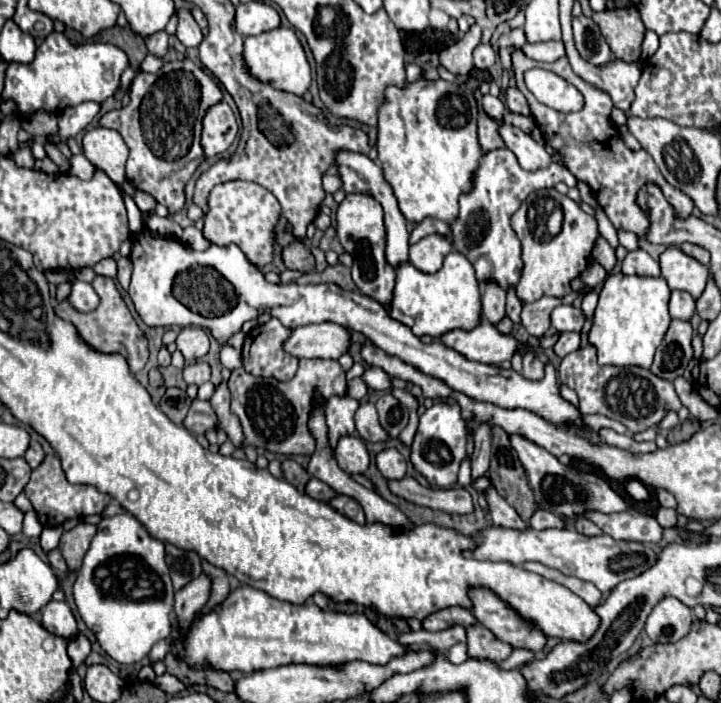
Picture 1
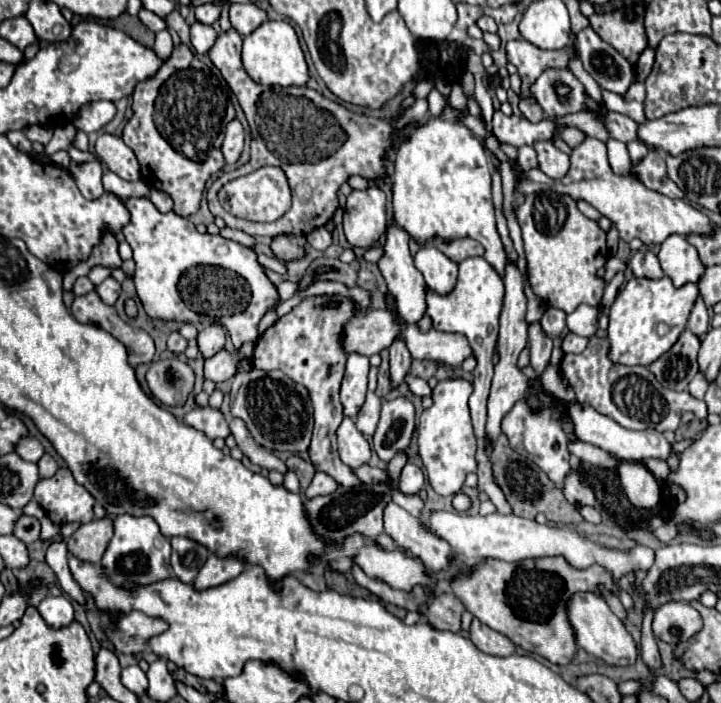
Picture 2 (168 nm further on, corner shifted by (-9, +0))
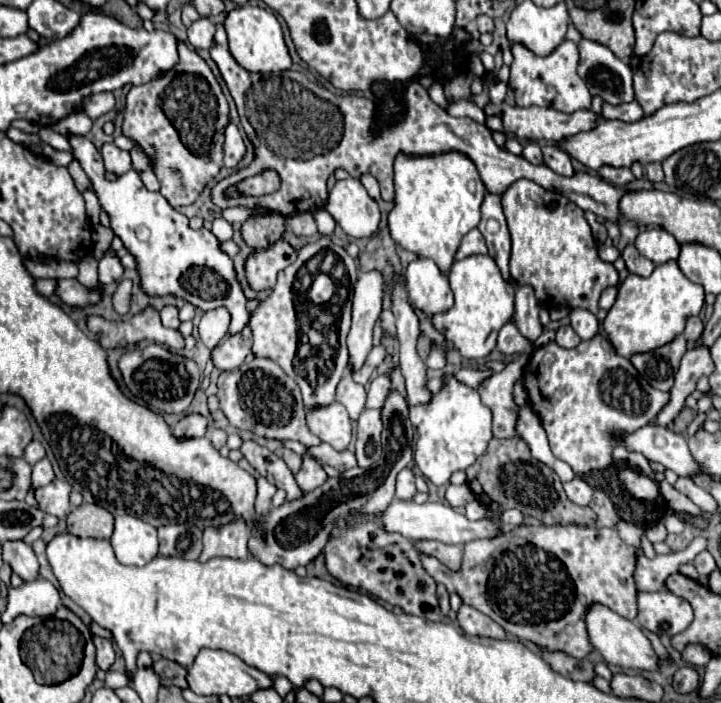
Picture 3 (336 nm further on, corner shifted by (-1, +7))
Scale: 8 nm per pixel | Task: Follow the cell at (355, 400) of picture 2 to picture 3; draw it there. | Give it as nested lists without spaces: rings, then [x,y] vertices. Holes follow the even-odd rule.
[[[359,272],[353,290],[353,320],[347,336],[351,370],[359,370],[365,364],[369,350],[373,348],[373,326],[381,312],[383,282],[379,272]]]

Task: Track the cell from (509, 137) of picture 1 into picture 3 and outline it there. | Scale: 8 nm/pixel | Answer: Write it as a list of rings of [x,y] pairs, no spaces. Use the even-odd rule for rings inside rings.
[[[543,144],[541,146],[543,152],[543,162],[545,166],[549,166],[553,172],[563,174],[563,176],[571,176],[573,174],[573,166],[571,166],[571,158],[567,156],[565,150],[561,150],[555,144]]]

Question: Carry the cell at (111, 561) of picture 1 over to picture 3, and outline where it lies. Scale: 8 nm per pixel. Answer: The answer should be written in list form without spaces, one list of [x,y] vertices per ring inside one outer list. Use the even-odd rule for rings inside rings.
[[[131,514],[115,516],[111,546],[121,564],[145,566],[159,556],[157,528]]]

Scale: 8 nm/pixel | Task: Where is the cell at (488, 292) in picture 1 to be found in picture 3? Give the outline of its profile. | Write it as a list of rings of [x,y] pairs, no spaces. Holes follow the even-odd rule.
[[[451,150],[431,156],[411,156],[399,152],[395,158],[395,200],[393,210],[388,215],[391,238],[405,250],[431,258],[441,272],[449,272],[449,250],[455,250],[459,246],[459,240],[463,238],[463,232],[469,230],[469,226],[477,226],[481,222],[481,204],[485,200],[485,194],[487,190],[479,178],[475,162],[463,152]]]

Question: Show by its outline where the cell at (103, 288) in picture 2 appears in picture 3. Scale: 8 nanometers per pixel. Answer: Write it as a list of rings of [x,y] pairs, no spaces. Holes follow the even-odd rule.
[[[107,250],[105,258],[99,260],[99,284],[105,286],[111,282],[117,282],[117,280],[121,280],[121,276],[123,276],[123,266],[121,266],[119,258],[115,256],[113,250]]]

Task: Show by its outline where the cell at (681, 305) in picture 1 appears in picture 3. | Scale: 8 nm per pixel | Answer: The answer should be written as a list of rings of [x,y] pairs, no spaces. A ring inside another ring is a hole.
[[[691,316],[689,320],[687,320],[687,326],[685,326],[685,338],[689,340],[689,342],[697,342],[699,338],[701,338],[701,332],[703,332],[703,322],[701,322],[701,318],[699,316]]]

